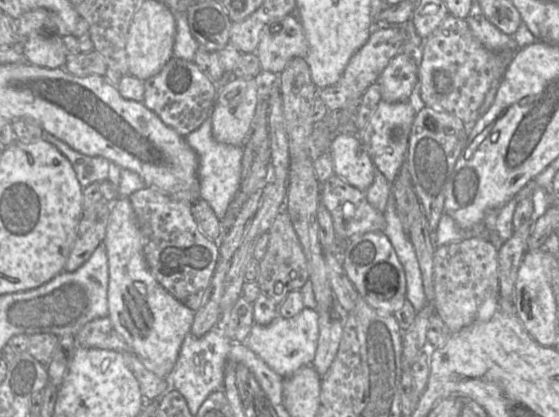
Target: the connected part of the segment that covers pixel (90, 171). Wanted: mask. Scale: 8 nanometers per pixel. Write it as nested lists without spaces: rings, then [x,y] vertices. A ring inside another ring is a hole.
[[[46,131],[42,132],[41,139],[54,145],[70,161],[83,188],[95,181],[101,182],[108,178],[110,161],[106,158],[84,155]]]

